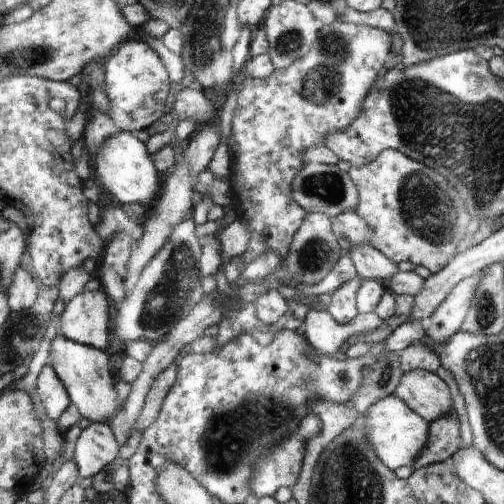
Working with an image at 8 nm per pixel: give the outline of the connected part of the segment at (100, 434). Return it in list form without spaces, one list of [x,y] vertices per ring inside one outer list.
[[[91,423],[77,444],[81,476],[93,477],[104,469],[113,469],[114,461],[121,460],[120,447],[111,423]]]

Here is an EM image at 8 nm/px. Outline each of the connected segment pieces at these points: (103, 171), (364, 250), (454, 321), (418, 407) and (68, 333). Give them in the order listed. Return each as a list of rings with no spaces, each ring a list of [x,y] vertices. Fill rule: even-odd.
[[[132,131],[118,132],[98,154],[93,172],[104,182],[113,201],[122,205],[152,204],[158,200],[164,188],[165,174],[161,173],[152,158],[147,143],[142,142]]]
[[[370,243],[362,246],[352,246],[349,255],[363,279],[381,281],[386,284],[392,275],[398,272],[398,265],[388,260],[382,252],[376,250]]]
[[[484,269],[452,288],[448,298],[438,306],[438,310],[434,310],[434,316],[430,316],[430,322],[425,326],[425,338],[430,338],[434,344],[444,344],[461,329],[482,274]]]
[[[416,369],[406,372],[400,378],[400,384],[393,394],[403,399],[420,418],[427,419],[429,423],[444,418],[444,412],[451,412],[452,400],[448,388],[440,377],[431,371]]]
[[[91,285],[72,301],[61,315],[61,334],[86,346],[110,348],[115,303],[101,285]]]

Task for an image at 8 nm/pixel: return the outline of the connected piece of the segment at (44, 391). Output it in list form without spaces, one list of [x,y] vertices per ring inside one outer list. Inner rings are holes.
[[[53,363],[46,366],[40,375],[39,397],[49,418],[55,421],[60,420],[62,414],[72,406],[72,396]]]

